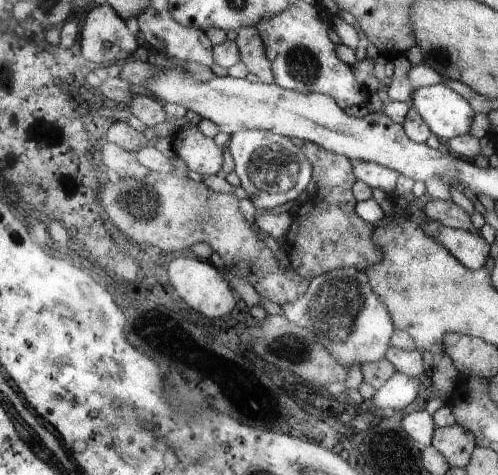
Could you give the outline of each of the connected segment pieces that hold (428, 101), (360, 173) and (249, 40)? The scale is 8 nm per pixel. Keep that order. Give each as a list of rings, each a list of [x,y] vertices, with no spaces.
[[[444,82],[415,88],[412,98],[408,99],[407,102],[421,116],[421,119],[426,122],[431,132],[436,134],[438,138],[442,138],[442,140],[450,140],[454,136],[468,134],[470,128],[472,128],[475,112],[468,103],[468,99],[463,98],[453,89],[446,87]]]
[[[363,160],[353,161],[353,171],[358,181],[365,182],[371,189],[381,188],[389,196],[401,174],[400,171],[376,161]]]
[[[240,27],[236,33],[240,61],[248,72],[256,74],[259,80],[268,84],[274,82],[274,74],[265,48],[256,27]]]

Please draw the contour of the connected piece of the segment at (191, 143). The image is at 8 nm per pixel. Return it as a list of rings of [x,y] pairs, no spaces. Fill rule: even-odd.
[[[198,126],[175,132],[172,144],[175,153],[180,160],[184,160],[189,170],[202,176],[221,172],[224,149],[214,139],[206,138]]]

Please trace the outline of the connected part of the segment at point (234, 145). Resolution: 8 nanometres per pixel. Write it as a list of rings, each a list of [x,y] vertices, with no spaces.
[[[240,129],[229,138],[228,150],[234,160],[235,173],[241,180],[240,186],[256,209],[271,211],[286,206],[286,202],[296,200],[310,184],[310,161],[302,148],[290,142],[290,138],[284,138],[284,135],[276,136],[276,133],[260,129]]]

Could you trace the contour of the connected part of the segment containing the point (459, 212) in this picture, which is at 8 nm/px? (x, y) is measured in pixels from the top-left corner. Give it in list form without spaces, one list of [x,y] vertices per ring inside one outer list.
[[[430,200],[422,207],[422,211],[430,221],[440,221],[442,224],[454,228],[480,231],[472,225],[468,213],[452,200]]]

